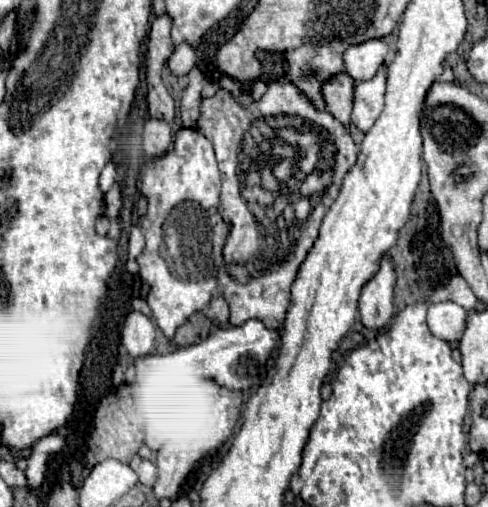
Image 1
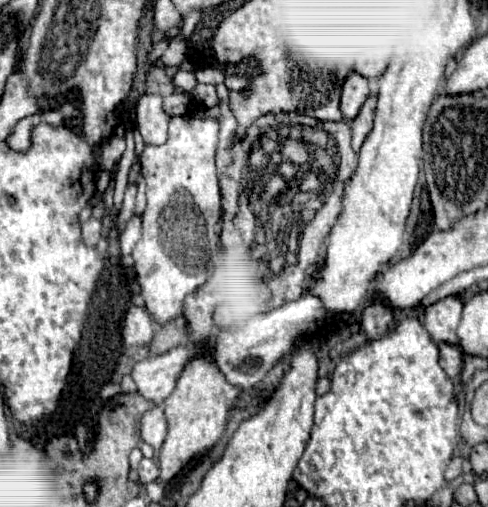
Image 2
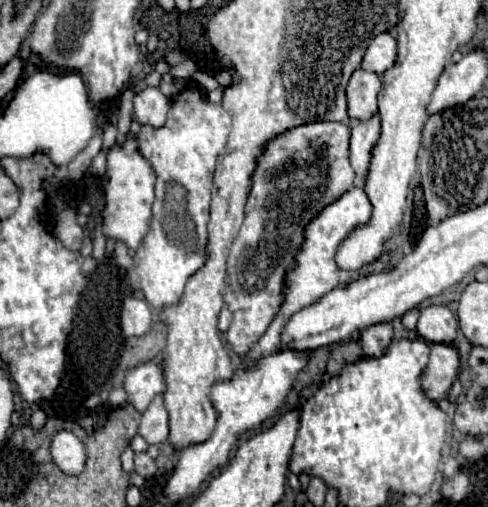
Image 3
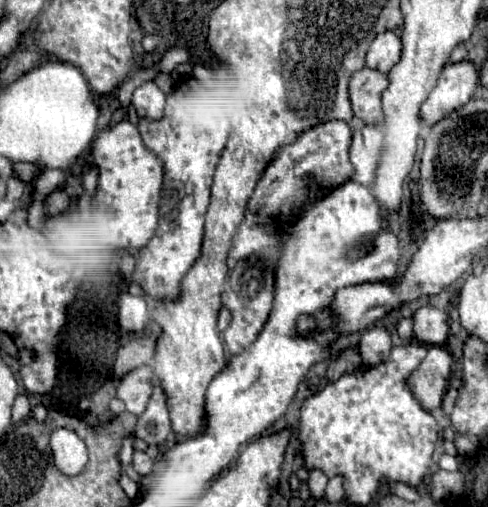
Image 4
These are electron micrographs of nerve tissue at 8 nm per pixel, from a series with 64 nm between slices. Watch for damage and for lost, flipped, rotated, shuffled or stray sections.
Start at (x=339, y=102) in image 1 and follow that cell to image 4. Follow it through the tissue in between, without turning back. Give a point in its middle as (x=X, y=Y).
(x=366, y=86)

